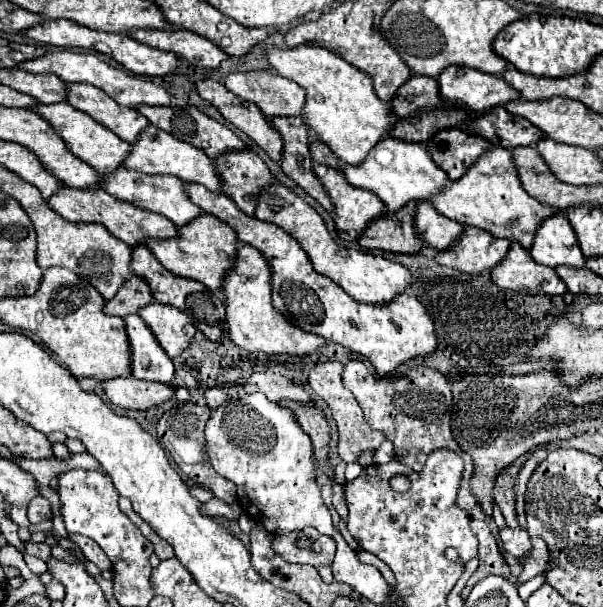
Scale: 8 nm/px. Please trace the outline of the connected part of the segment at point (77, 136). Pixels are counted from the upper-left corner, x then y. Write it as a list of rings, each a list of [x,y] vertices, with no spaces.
[[[64,101],[62,103],[54,103],[54,105],[32,105],[30,111],[38,113],[44,121],[48,121],[52,125],[52,129],[66,143],[66,149],[70,153],[74,153],[78,159],[86,161],[98,173],[102,173],[102,169],[116,169],[116,167],[120,167],[122,161],[126,159],[126,153],[130,153],[130,143],[122,141],[118,135],[110,133],[106,127],[100,127],[90,115],[74,109],[72,105],[66,105]]]

